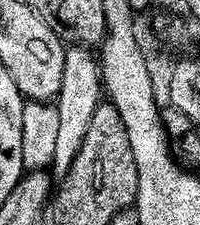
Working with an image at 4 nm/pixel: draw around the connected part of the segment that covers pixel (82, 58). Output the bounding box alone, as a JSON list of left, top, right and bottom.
[50,44,102,176]

